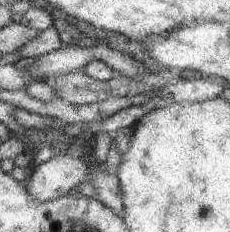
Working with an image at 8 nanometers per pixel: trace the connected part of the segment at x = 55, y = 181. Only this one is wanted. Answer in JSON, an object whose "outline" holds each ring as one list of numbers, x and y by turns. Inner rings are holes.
{"outline":[[59,155,57,157,37,165,32,174,21,182,28,196,36,202,48,202,60,196,70,194,72,188,76,188,80,182,86,182,86,162,74,155]]}

